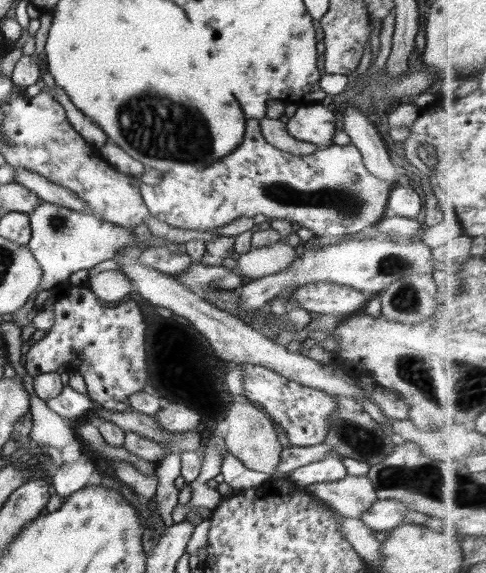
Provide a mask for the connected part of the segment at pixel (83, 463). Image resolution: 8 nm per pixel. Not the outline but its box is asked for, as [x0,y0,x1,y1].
[51,456,94,499]

